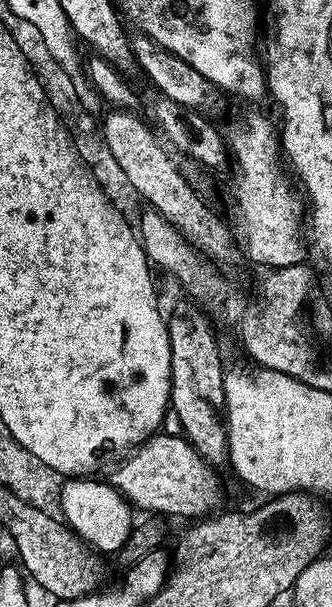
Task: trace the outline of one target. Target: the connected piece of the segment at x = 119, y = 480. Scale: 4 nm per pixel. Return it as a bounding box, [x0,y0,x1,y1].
[111,432,218,519]

